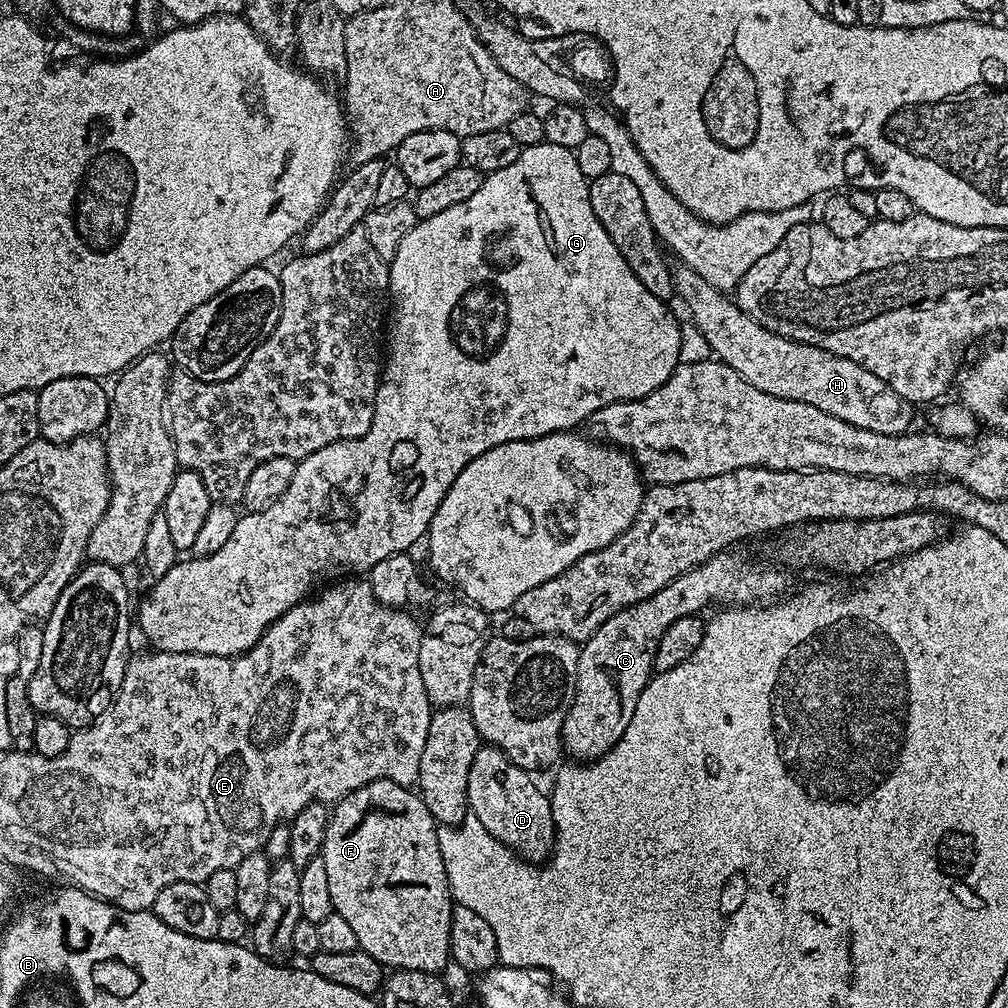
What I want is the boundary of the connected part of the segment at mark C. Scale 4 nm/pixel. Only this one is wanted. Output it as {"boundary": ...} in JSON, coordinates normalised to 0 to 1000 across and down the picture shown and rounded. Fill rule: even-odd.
{"boundary":[[[719,546],[665,576],[661,582],[653,585],[653,589],[634,595],[631,599],[613,605],[613,609],[601,613],[601,617],[593,621],[590,629],[574,640],[571,687],[563,699],[563,707],[556,725],[559,745],[563,749],[564,746],[571,754],[579,754],[578,756],[586,756],[602,748],[614,736],[617,728],[621,728],[621,720],[625,720],[625,712],[629,712],[629,700],[633,700],[635,687],[649,670],[647,651],[651,647],[651,637],[657,633],[660,625],[669,617],[673,617],[673,613],[697,608],[696,605],[701,599],[746,601],[751,597],[769,596],[778,583],[778,571],[773,567],[775,564],[770,563],[761,563],[758,560],[737,556],[730,546]]]}

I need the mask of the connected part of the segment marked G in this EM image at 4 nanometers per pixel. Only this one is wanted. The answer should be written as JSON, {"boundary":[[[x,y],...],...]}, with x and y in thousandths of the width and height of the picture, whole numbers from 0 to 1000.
{"boundary":[[[541,141],[531,143],[525,147],[517,147],[514,157],[510,160],[510,165],[502,165],[498,169],[483,172],[478,185],[474,185],[474,189],[466,196],[462,196],[462,200],[454,200],[454,204],[446,204],[446,208],[438,208],[438,212],[431,212],[431,216],[414,217],[413,223],[409,225],[407,232],[403,232],[403,236],[399,236],[391,256],[387,259],[385,288],[388,309],[389,306],[393,309],[393,322],[389,325],[389,338],[386,341],[384,338],[383,341],[383,356],[379,361],[377,380],[373,382],[373,402],[371,403],[371,415],[367,419],[367,427],[363,427],[363,431],[359,431],[350,437],[332,437],[327,442],[319,442],[319,446],[297,456],[292,466],[292,474],[288,474],[288,482],[284,482],[282,489],[272,498],[268,498],[268,502],[258,504],[255,508],[246,508],[239,511],[232,522],[232,530],[228,530],[228,534],[225,535],[222,542],[212,546],[212,550],[207,552],[186,554],[187,556],[180,555],[172,563],[165,565],[165,569],[154,572],[152,579],[155,580],[148,585],[147,592],[139,599],[139,623],[143,626],[144,633],[151,638],[148,640],[154,646],[191,647],[201,651],[239,651],[242,647],[248,646],[262,632],[262,627],[276,613],[280,613],[280,609],[287,607],[293,599],[299,599],[302,595],[307,594],[308,588],[311,586],[309,583],[313,579],[321,581],[326,577],[336,576],[333,575],[336,571],[345,571],[341,573],[360,572],[368,567],[371,562],[375,562],[375,558],[379,558],[379,554],[387,554],[387,550],[405,548],[416,536],[418,539],[424,533],[427,518],[431,514],[438,494],[442,494],[450,474],[454,474],[454,470],[458,470],[460,463],[466,458],[470,458],[470,454],[482,450],[482,446],[511,437],[529,437],[546,429],[563,429],[578,422],[583,414],[588,413],[593,407],[597,407],[597,403],[605,403],[618,397],[637,397],[649,387],[653,387],[657,383],[657,379],[661,379],[661,375],[665,375],[665,371],[669,371],[672,361],[676,360],[674,355],[676,318],[671,318],[670,312],[663,307],[664,303],[660,299],[649,296],[649,292],[645,292],[645,288],[641,288],[641,284],[637,284],[637,280],[633,280],[633,276],[629,276],[629,268],[625,268],[625,264],[621,264],[621,256],[617,256],[617,252],[613,252],[613,244],[609,244],[609,240],[605,240],[605,232],[601,232],[601,228],[597,228],[597,220],[593,220],[593,216],[589,212],[589,204],[585,204],[583,178],[579,176],[573,165],[570,150],[562,145],[550,145]]]}

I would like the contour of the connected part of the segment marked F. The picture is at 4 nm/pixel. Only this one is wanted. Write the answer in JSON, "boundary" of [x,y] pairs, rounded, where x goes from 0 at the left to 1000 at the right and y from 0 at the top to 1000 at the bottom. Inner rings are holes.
{"boundary":[[[372,774],[363,780],[359,780],[353,786],[343,788],[334,794],[328,803],[323,819],[323,831],[317,844],[319,855],[323,855],[323,871],[327,878],[327,895],[329,903],[347,918],[357,936],[356,941],[367,947],[368,950],[385,962],[399,963],[421,963],[439,965],[439,960],[446,956],[448,939],[446,938],[446,915],[448,914],[448,902],[450,894],[448,885],[444,882],[442,871],[442,859],[438,855],[438,843],[435,843],[435,818],[427,804],[423,804],[421,793],[417,791],[408,781],[387,776],[386,774]]]}

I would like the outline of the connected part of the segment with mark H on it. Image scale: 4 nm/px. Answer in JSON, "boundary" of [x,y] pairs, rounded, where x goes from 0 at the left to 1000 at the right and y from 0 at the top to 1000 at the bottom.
{"boundary":[[[672,265],[667,271],[667,284],[670,293],[679,297],[679,302],[687,313],[684,313],[686,320],[690,322],[703,340],[705,352],[728,366],[735,375],[744,379],[744,383],[749,383],[760,391],[768,391],[768,395],[791,397],[800,399],[804,403],[812,403],[812,407],[819,407],[819,411],[835,415],[835,419],[843,419],[843,423],[851,423],[855,427],[880,433],[895,433],[906,424],[904,423],[906,402],[891,391],[887,391],[884,383],[875,379],[871,371],[863,371],[863,367],[851,363],[851,359],[843,359],[843,355],[828,353],[812,343],[793,341],[791,337],[782,337],[779,333],[760,327],[755,321],[748,319],[748,315],[740,313],[725,293],[709,287],[685,266]]]}

